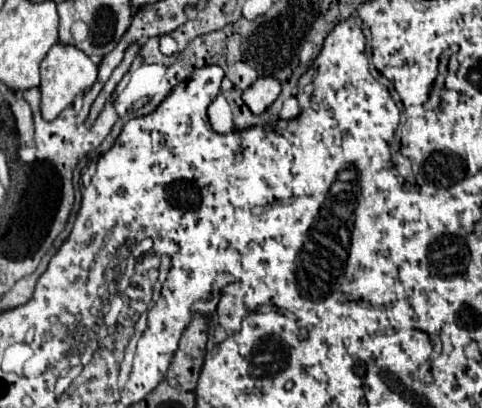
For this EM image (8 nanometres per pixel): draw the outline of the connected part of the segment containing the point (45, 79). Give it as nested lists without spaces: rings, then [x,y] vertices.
[[[55,43],[41,63],[41,115],[45,121],[53,121],[63,109],[73,105],[75,97],[83,95],[97,81],[97,65],[93,59],[85,57],[77,47]]]

